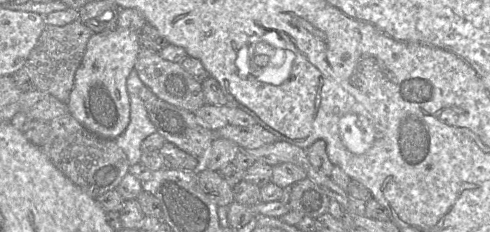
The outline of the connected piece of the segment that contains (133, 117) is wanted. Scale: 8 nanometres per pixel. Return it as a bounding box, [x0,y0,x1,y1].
[115,68,156,166]

